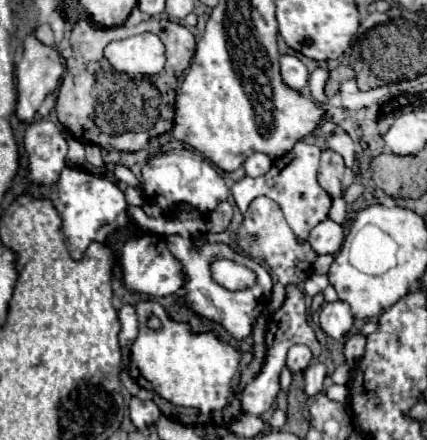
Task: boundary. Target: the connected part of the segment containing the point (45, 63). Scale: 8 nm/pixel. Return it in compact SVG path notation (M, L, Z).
M28 35L24 41L24 55L22 61L16 67L16 81L18 81L18 105L16 105L16 117L20 121L32 123L36 117L36 111L40 107L40 103L44 101L44 97L48 93L58 91L60 87L60 79L64 73L64 65L62 65L62 57L60 51L54 45L46 45L42 41L38 41L34 35Z

